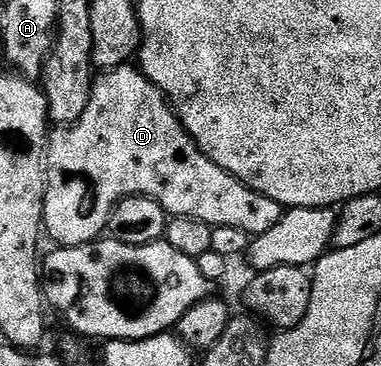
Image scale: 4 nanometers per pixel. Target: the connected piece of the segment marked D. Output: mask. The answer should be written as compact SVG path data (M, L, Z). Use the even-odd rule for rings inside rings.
M138 66L111 68L95 79L88 110L84 110L75 124L55 127L49 133L44 164L44 232L55 240L55 245L64 248L93 244L99 239L107 231L112 210L125 196L151 196L171 217L192 218L211 228L236 226L236 230L244 230L252 238L264 234L264 230L272 230L284 215L280 202L253 192L199 150L186 133L186 127L178 121L170 101Z

